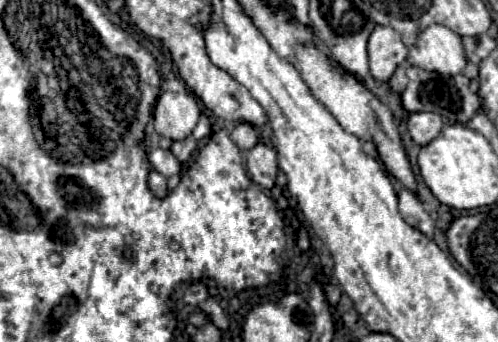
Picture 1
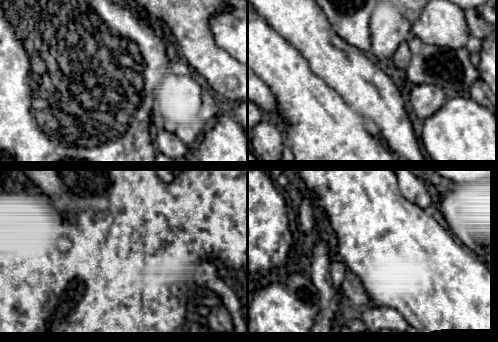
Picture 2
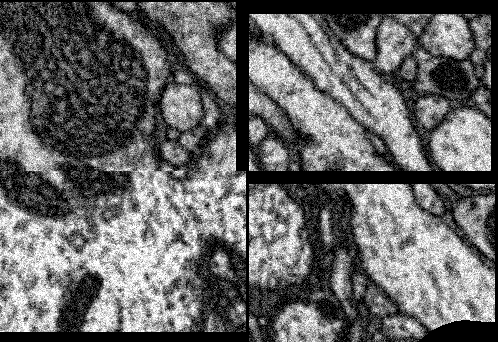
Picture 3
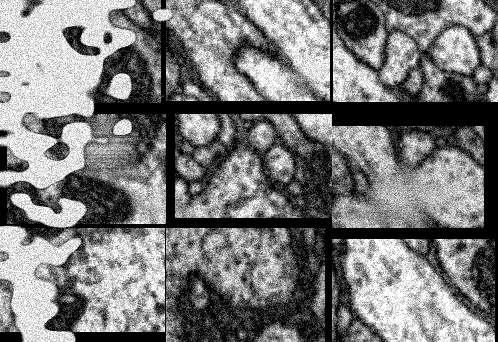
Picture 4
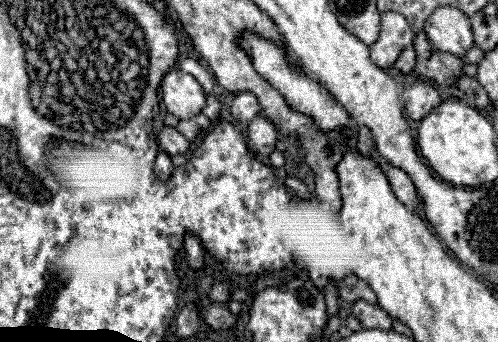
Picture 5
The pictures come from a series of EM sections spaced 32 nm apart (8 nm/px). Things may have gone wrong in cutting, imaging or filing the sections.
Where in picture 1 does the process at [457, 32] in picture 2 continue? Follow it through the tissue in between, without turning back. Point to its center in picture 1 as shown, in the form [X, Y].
[439, 50]

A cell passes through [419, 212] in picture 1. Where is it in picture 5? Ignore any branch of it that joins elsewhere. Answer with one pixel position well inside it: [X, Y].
[400, 183]

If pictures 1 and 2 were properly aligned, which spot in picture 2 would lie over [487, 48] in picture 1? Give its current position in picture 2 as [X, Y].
[489, 21]

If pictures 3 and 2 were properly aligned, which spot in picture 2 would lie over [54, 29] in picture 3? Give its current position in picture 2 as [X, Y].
[56, 19]

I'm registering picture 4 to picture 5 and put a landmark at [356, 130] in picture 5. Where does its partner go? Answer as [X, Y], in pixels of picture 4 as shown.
[350, 176]

